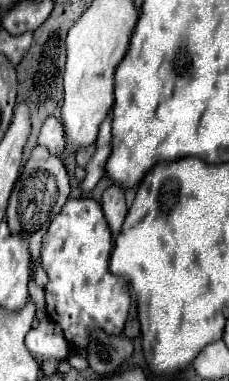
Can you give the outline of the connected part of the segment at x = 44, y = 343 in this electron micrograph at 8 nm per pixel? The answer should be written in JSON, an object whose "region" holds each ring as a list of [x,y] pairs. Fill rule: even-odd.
{"region":[[[47,319],[29,331],[27,349],[39,359],[39,363],[45,363],[49,359],[67,359],[69,355],[67,339],[63,335],[57,335],[53,323]]]}

